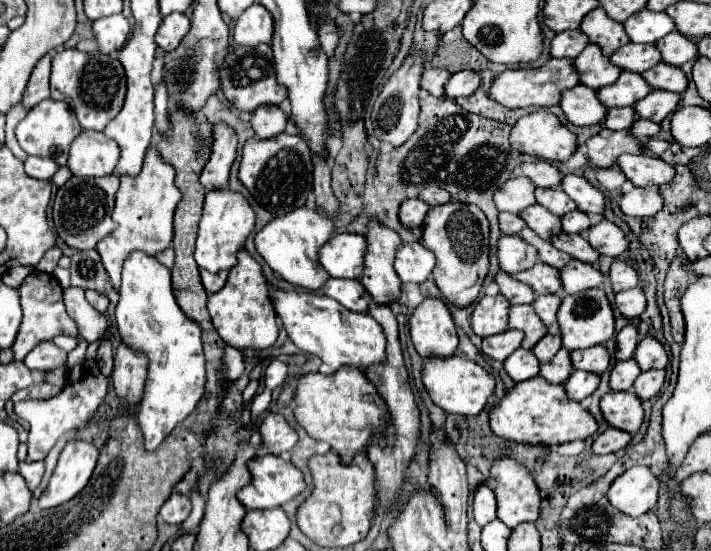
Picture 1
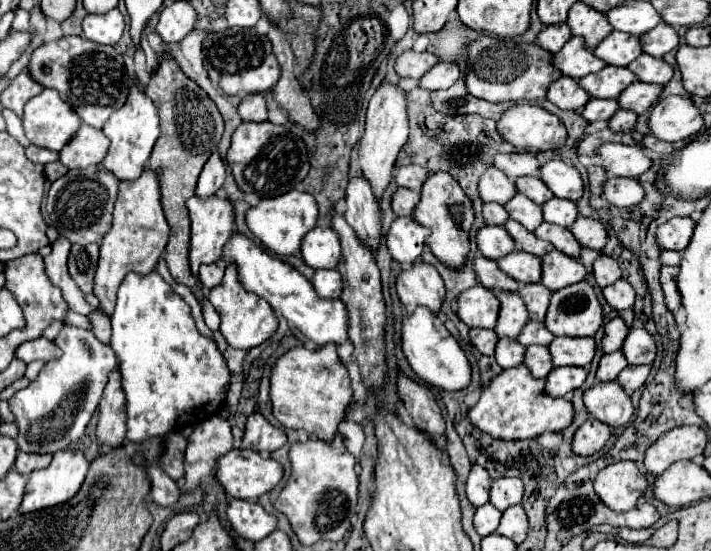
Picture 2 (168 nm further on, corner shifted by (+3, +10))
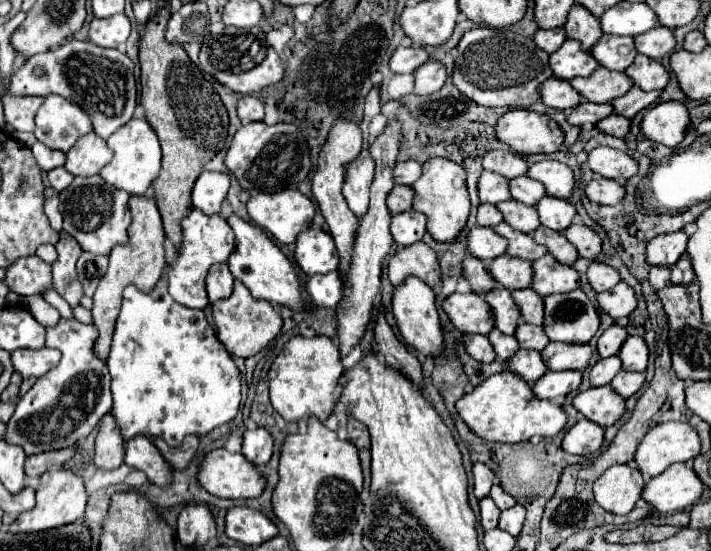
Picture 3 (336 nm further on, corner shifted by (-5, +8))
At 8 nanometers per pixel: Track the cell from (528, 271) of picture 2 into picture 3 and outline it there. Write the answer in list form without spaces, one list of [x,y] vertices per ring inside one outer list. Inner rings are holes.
[[[501,255],[487,265],[493,279],[507,289],[525,289],[533,283],[533,263],[511,255]]]

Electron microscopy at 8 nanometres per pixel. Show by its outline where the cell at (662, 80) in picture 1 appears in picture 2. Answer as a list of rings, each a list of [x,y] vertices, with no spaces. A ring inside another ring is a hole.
[[[641,53],[635,61],[631,61],[627,65],[639,81],[643,83],[659,83],[659,85],[665,85],[669,83],[669,79],[673,77],[673,69],[671,65],[667,65],[663,59],[657,59],[657,57],[651,57],[647,53]]]

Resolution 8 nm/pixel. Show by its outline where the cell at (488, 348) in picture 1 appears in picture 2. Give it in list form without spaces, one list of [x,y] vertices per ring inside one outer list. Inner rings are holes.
[[[469,329],[469,339],[473,343],[473,347],[481,353],[481,355],[493,355],[495,353],[495,343],[497,343],[497,333],[491,329]]]

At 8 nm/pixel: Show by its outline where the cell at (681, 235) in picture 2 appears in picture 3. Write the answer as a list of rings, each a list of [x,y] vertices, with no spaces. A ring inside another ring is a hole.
[[[683,229],[653,237],[653,241],[647,243],[649,265],[675,265],[677,259],[685,253],[687,241],[689,235]]]

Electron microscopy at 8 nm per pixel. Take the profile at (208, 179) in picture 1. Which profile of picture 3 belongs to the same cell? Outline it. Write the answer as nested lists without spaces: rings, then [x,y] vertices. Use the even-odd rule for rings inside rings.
[[[203,171],[191,193],[193,207],[201,209],[207,215],[219,213],[227,191],[229,191],[229,175],[227,173]]]

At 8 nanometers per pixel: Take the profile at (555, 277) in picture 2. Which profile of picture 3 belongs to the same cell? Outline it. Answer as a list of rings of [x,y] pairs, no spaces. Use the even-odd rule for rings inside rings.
[[[545,255],[537,261],[533,261],[533,289],[539,295],[551,295],[551,293],[569,293],[579,287],[579,273],[553,259],[553,255]]]

